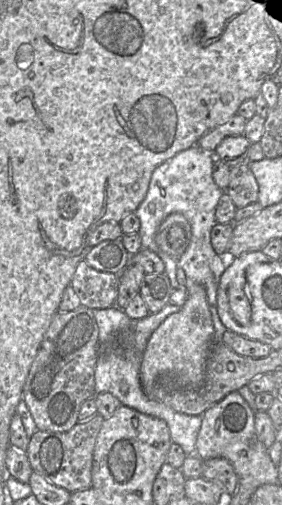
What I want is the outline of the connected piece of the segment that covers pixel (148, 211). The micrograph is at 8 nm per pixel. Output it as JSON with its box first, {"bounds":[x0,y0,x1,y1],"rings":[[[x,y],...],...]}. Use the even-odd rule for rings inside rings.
{"bounds":[135,145,228,307],"rings":[[[195,145],[160,164],[153,171],[146,196],[135,210],[135,214],[140,220],[138,234],[141,246],[143,249],[153,251],[162,260],[165,266],[164,273],[168,276],[171,287],[179,288],[176,270],[180,268],[186,275],[186,290],[192,288],[193,285],[202,285],[206,290],[209,305],[217,307],[217,290],[228,261],[226,257],[219,256],[211,245],[211,231],[217,223],[216,207],[225,193],[212,177],[215,158],[213,152],[207,152]],[[172,213],[182,214],[191,227],[189,245],[178,260],[164,253],[155,242],[155,235],[160,224]]]}

